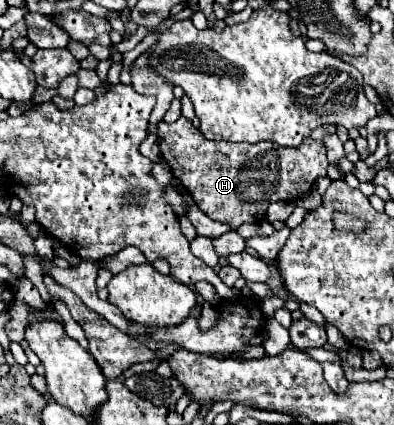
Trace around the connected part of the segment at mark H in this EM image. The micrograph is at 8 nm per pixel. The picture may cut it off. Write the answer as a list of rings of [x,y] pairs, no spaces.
[[[180,117],[176,123],[158,123],[158,143],[164,161],[170,165],[172,175],[188,187],[192,199],[210,219],[220,223],[230,223],[232,227],[240,227],[244,223],[260,223],[268,211],[268,205],[274,201],[294,201],[296,197],[308,193],[318,177],[326,177],[326,147],[322,141],[306,139],[298,147],[280,147],[272,141],[260,141],[254,145],[246,143],[226,143],[226,141],[208,141],[202,137],[200,129],[192,125],[190,119]]]

